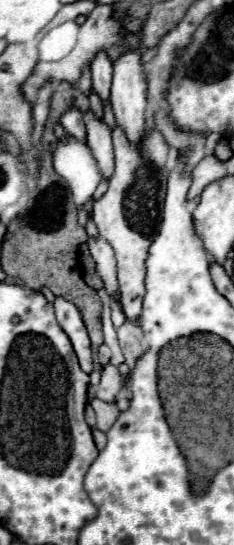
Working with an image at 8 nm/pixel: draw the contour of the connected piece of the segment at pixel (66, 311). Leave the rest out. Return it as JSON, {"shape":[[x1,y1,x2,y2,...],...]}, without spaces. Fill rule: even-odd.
{"shape":[[56,297,54,309,56,309,56,321,58,321,58,325,64,329,64,333,68,335,68,339,74,345,74,351,78,355,82,371,84,373,92,373,90,337,88,337,88,331,84,327,84,321,80,317,78,307,74,303,62,299,62,297]]}

